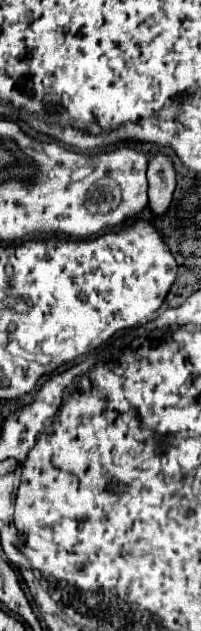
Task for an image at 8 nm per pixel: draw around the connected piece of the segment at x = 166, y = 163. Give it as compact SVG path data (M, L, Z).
M157 152L149 158L147 166L147 180L149 180L149 206L155 214L163 214L169 208L171 194L175 190L175 166L173 160Z

